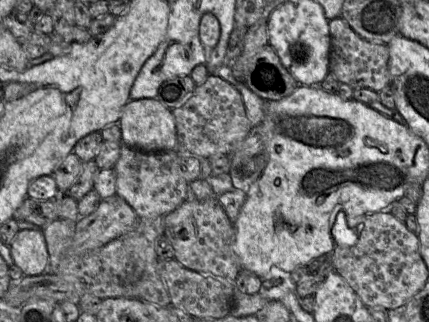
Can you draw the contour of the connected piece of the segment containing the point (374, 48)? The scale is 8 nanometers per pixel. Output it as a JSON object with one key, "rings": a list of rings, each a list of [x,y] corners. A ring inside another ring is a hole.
{"rings":[[[341,17],[329,20],[329,31],[331,39],[329,72],[333,73],[339,82],[354,89],[369,88],[376,92],[390,85],[389,47],[386,43],[364,40]]]}

